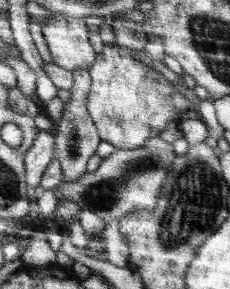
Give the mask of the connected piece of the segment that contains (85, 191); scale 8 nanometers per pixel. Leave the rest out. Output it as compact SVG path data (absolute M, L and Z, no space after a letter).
M158 136L147 140L141 147L117 149L104 158L101 165L92 174L86 173L75 183L63 183L54 190L56 197L75 202L80 210L91 210L105 221L123 218L138 208L151 210L157 204L161 185L171 171L175 160L174 146Z

